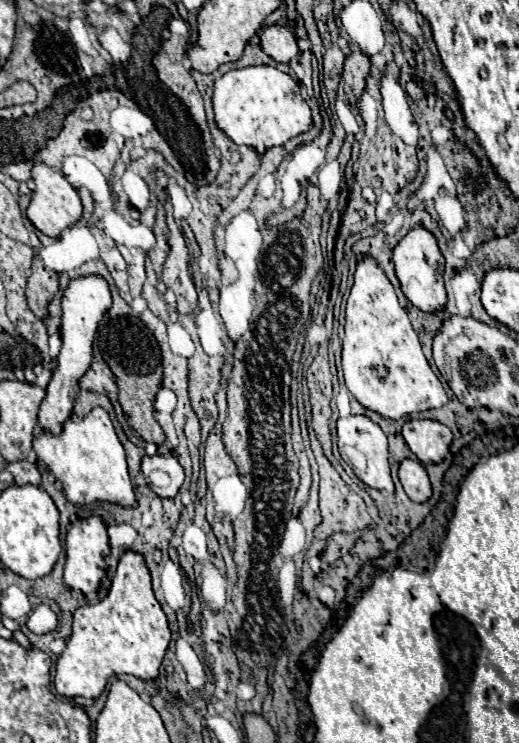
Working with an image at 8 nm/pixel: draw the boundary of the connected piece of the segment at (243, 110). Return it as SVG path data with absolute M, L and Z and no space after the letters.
M268 65L234 69L224 73L214 83L212 103L214 119L220 131L224 131L224 135L236 145L248 145L260 155L270 147L284 145L288 139L312 127L308 103L300 95L296 81L290 75Z

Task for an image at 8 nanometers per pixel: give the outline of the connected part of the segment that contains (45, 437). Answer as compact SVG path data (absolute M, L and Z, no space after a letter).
M102 407L92 409L82 419L66 419L62 433L52 435L42 431L32 441L32 449L40 461L46 463L50 473L62 483L62 489L72 503L88 505L94 501L110 501L120 505L136 505L134 487L126 469L124 447L114 433L114 425Z

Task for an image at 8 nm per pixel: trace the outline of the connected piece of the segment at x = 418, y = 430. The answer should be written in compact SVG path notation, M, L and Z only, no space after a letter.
M410 419L402 427L402 437L410 451L428 465L444 459L452 441L452 431L434 419Z

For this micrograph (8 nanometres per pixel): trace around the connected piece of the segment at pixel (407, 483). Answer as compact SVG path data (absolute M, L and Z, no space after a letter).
M402 459L398 477L400 477L400 483L402 483L406 495L412 501L424 503L432 495L432 487L430 487L430 481L428 481L428 475L426 475L422 463L418 463L414 459Z

